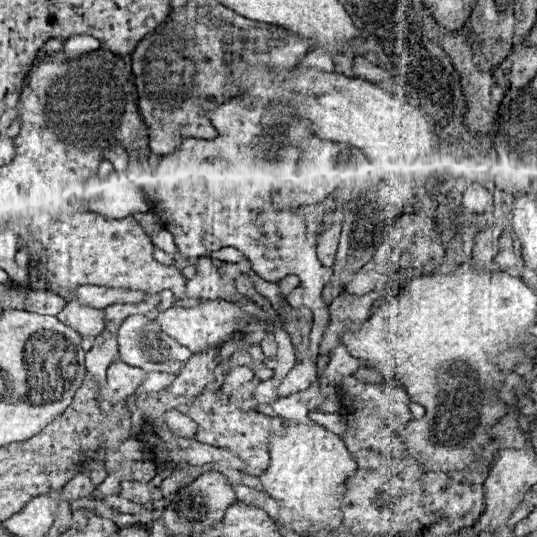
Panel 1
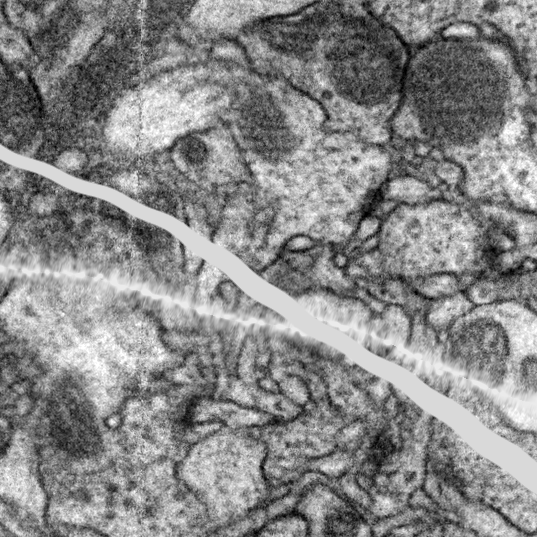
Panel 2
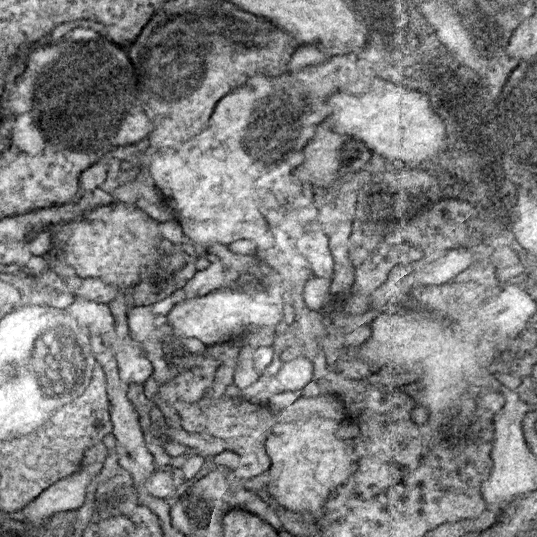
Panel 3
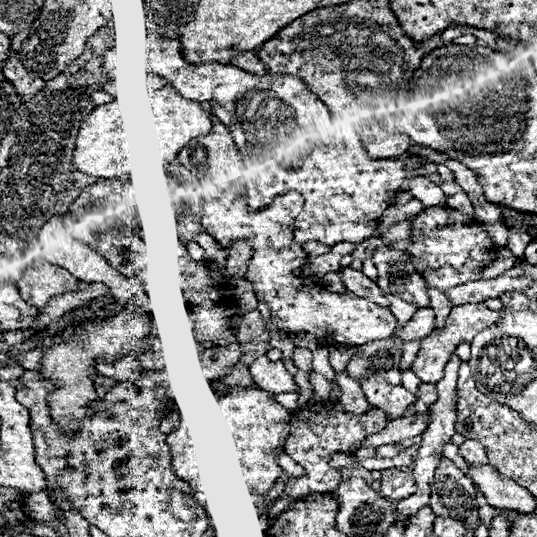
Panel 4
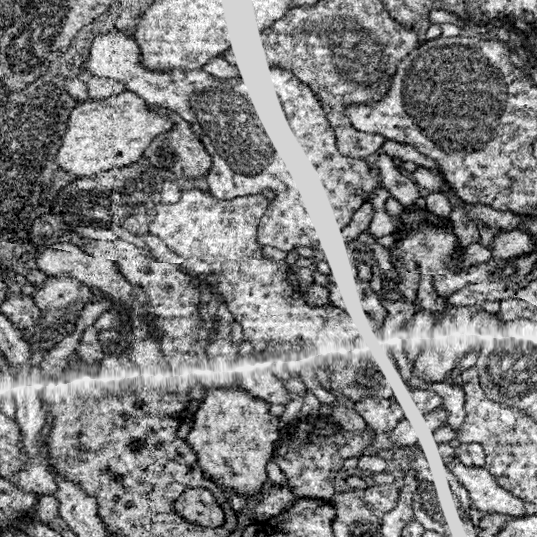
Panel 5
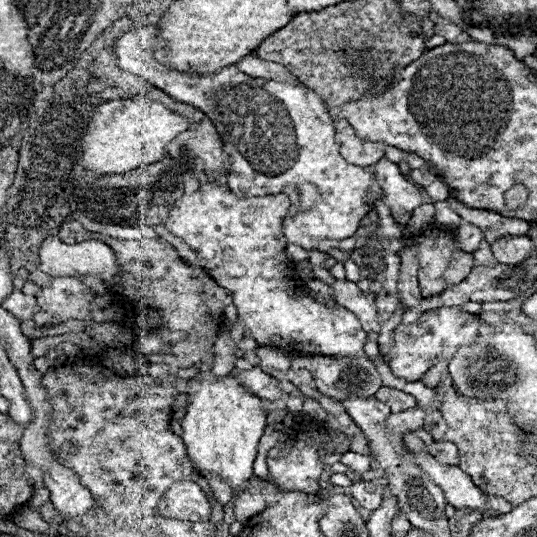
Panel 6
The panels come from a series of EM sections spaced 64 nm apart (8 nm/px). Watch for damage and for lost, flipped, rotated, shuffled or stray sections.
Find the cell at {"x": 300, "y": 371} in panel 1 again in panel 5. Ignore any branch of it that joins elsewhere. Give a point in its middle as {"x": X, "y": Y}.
{"x": 270, "y": 389}

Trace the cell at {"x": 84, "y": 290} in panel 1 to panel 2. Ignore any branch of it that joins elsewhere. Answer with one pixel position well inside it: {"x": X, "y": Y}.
{"x": 439, "y": 285}

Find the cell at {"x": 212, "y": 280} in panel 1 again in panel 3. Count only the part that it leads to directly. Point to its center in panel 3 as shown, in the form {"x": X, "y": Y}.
{"x": 205, "y": 281}

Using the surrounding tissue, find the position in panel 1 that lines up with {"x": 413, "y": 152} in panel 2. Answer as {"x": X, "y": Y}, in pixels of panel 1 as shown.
{"x": 128, "y": 166}

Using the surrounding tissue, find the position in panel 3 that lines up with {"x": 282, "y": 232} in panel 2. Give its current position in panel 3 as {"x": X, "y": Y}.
{"x": 258, "y": 236}

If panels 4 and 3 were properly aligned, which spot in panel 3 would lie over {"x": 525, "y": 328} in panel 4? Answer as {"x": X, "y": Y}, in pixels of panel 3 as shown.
{"x": 34, "y": 326}

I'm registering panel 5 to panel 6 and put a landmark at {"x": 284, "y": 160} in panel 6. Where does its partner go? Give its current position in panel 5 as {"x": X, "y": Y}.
{"x": 259, "y": 160}

